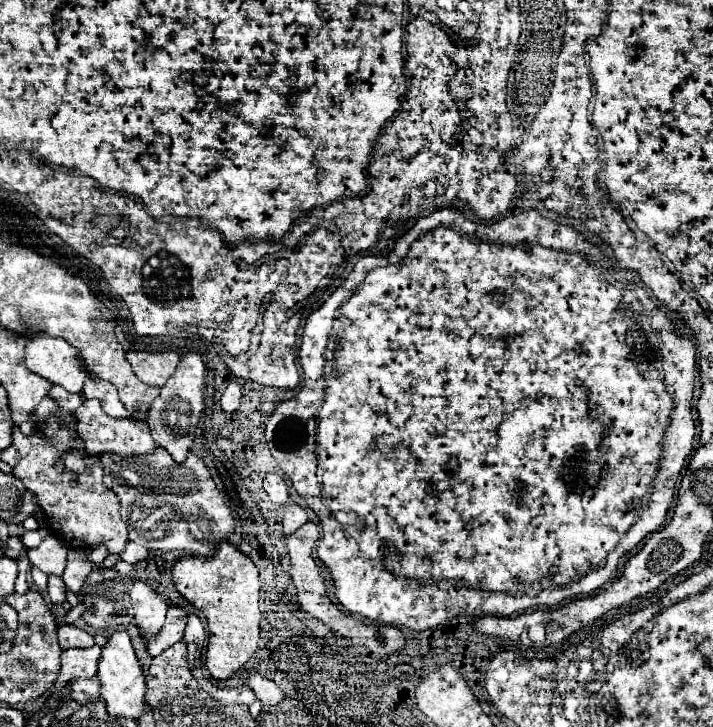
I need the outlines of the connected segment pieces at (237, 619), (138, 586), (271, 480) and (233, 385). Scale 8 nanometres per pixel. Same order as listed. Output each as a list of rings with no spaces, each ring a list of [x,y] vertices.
[[[223,540],[215,558],[189,556],[187,560],[179,560],[173,566],[173,582],[177,590],[207,618],[209,644],[207,644],[205,664],[209,674],[215,680],[231,678],[235,672],[239,672],[247,664],[254,653],[257,654],[257,648],[259,648],[259,566],[257,562],[251,556],[239,552],[227,540]]]
[[[135,580],[131,588],[131,604],[135,610],[135,622],[145,640],[161,630],[167,614],[167,598],[157,594],[147,582]]]
[[[271,472],[271,474],[265,476],[263,490],[269,494],[271,502],[275,502],[275,504],[285,506],[287,500],[289,500],[289,486],[287,486],[287,482],[285,482],[283,476],[279,476],[275,472]]]
[[[229,382],[220,400],[221,408],[227,412],[235,412],[239,409],[242,398],[241,388],[237,382]]]

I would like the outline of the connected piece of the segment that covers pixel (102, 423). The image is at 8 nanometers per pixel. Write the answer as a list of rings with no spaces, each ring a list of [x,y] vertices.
[[[85,400],[83,406],[75,412],[75,418],[79,420],[79,436],[85,442],[85,450],[89,454],[121,454],[121,456],[147,456],[157,450],[157,442],[151,438],[149,426],[141,420],[131,418],[111,418],[103,414],[99,400]]]

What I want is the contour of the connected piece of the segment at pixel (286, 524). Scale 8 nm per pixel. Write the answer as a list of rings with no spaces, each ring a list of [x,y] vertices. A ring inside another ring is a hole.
[[[289,504],[285,508],[285,514],[283,514],[283,532],[285,534],[291,534],[295,532],[299,526],[303,526],[307,522],[307,512],[303,506],[299,504]]]

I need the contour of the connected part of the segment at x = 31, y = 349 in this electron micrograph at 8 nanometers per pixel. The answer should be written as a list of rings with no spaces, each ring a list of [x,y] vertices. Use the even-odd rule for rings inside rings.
[[[43,332],[27,338],[25,364],[35,374],[69,392],[81,392],[83,380],[87,378],[87,368],[79,350],[67,340]]]

